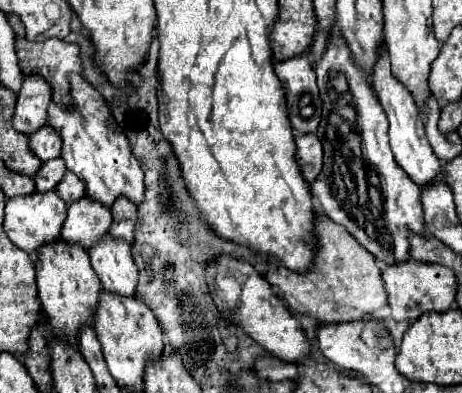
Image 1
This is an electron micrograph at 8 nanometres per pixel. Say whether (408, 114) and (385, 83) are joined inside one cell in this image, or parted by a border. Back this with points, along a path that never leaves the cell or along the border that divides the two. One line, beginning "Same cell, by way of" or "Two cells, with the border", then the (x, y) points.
Same cell, by way of (395, 99)

